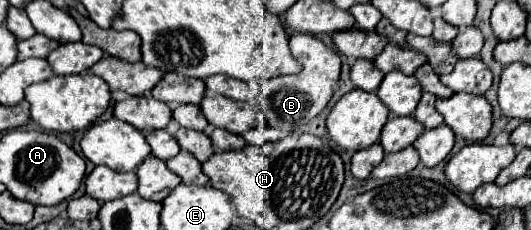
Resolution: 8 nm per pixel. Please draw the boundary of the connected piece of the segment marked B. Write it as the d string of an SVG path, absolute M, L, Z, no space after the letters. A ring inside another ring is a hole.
M295 34L289 42L293 58L297 58L303 64L303 70L297 76L277 76L271 80L265 80L261 84L261 90L257 94L257 104L263 110L267 124L271 128L279 128L285 132L295 130L297 126L307 124L311 118L315 118L331 100L339 72L341 72L341 58L337 52L327 48L321 40L317 40L311 34Z

